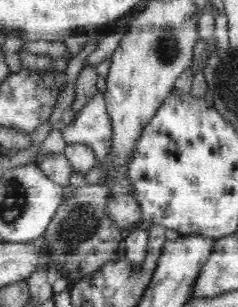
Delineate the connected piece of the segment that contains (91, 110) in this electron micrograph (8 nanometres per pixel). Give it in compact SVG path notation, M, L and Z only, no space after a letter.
M99 90L82 110L76 114L74 123L62 133L67 144L86 144L92 147L98 163L106 163L112 143L112 121L106 106L104 92Z

